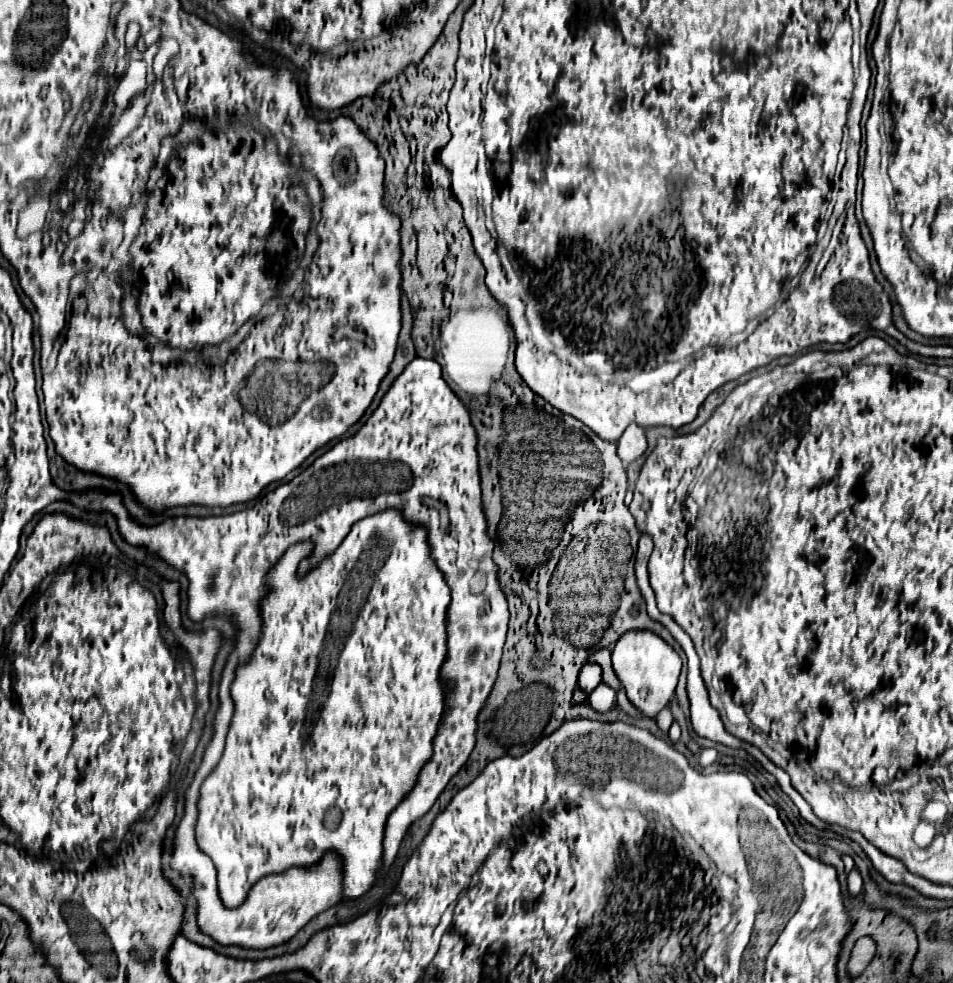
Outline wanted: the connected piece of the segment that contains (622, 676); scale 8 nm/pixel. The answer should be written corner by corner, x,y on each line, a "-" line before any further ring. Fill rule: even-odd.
631,630
623,634
613,646
613,668
615,668
619,682
623,684
627,692
629,702
635,708
639,708
647,718
655,718
675,694
682,669
682,660
669,644
665,644
653,632

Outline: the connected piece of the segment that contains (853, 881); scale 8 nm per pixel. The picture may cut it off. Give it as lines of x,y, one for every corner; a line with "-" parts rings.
854,867
847,877
847,891
849,895
852,897
857,896
859,893
863,891
863,878
861,874
857,872
859,872
858,869

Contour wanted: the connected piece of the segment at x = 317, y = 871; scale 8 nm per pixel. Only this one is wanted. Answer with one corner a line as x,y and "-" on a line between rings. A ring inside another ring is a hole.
197,768
191,786
185,792
185,810
183,818
175,828
173,838
173,856
171,870
181,876
189,876
193,880
193,894
197,900
197,926
203,934
211,936
221,946
241,946
251,950
267,950
273,946
281,946
289,942
311,918
319,912
335,906
339,902
339,868
335,868
335,860
323,860
319,868
311,868
311,872
303,872
303,868
291,868
291,872
283,872
283,876
265,876
251,888
247,900
239,908
223,908
217,892
217,876
215,866
199,848
195,848
195,802
199,800
199,784
211,774
211,768

